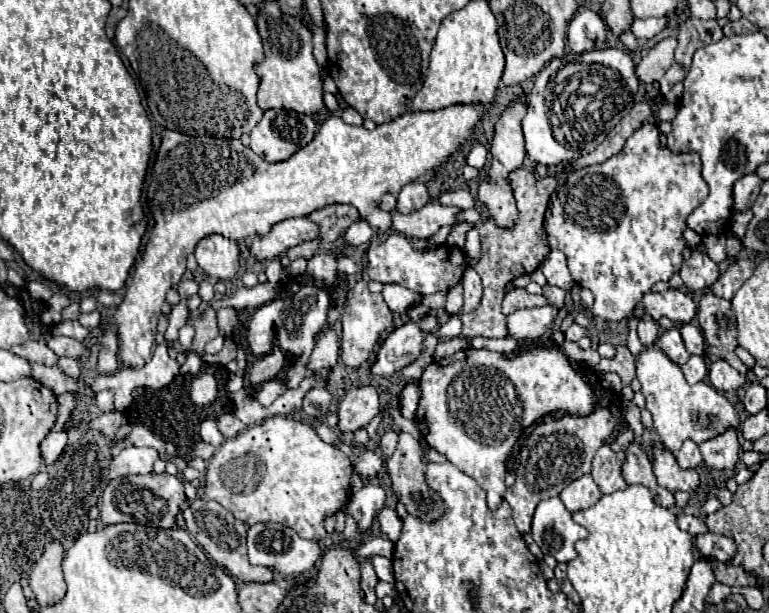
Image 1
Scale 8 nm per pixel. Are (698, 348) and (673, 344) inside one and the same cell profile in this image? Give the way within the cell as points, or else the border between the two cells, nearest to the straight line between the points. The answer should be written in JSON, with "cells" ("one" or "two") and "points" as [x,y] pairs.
{"cells":"two","points":[[680,327],[680,332],[682,333],[682,338],[684,339],[686,350],[691,355]]}

